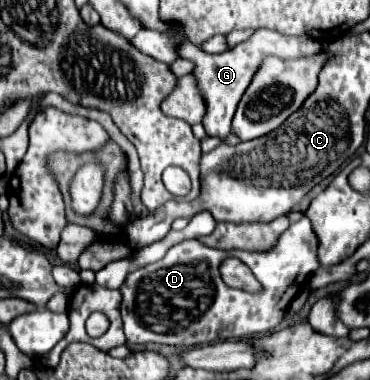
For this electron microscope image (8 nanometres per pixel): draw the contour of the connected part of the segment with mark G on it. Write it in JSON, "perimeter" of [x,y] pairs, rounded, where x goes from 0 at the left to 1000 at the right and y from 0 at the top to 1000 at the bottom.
{"perimeter":[[[692,79],[670,105],[649,111],[638,126],[616,132],[611,142],[562,142],[551,132],[530,126],[508,105],[497,105],[481,121],[486,147],[508,153],[530,168],[524,200],[535,205],[541,237],[551,237],[551,258],[562,268],[562,289],[557,289],[546,326],[551,326],[562,358],[584,358],[584,363],[616,363],[627,353],[622,321],[627,321],[638,274],[654,258],[659,237],[670,232],[670,216],[681,211],[681,195],[692,189],[692,174],[703,174],[703,153],[714,153],[714,142],[741,142],[741,147],[762,147],[762,153],[805,153],[805,147],[849,147],[865,132],[870,132],[870,116],[849,100],[832,100],[832,95],[768,100],[735,79]]]}

